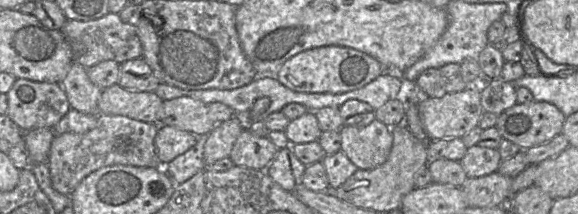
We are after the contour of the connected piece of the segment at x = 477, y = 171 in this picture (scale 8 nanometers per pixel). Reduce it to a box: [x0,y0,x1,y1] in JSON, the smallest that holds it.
[460,144,502,178]

